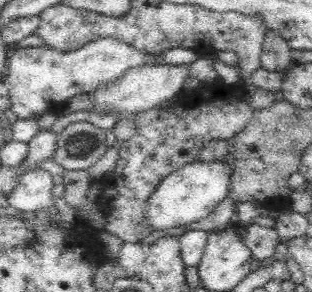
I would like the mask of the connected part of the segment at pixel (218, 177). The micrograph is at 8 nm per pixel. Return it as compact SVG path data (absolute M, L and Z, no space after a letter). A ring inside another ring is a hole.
M229 158L216 161L197 161L185 164L165 176L145 206L145 219L156 230L173 228L188 222L197 222L209 216L228 195L233 167Z

